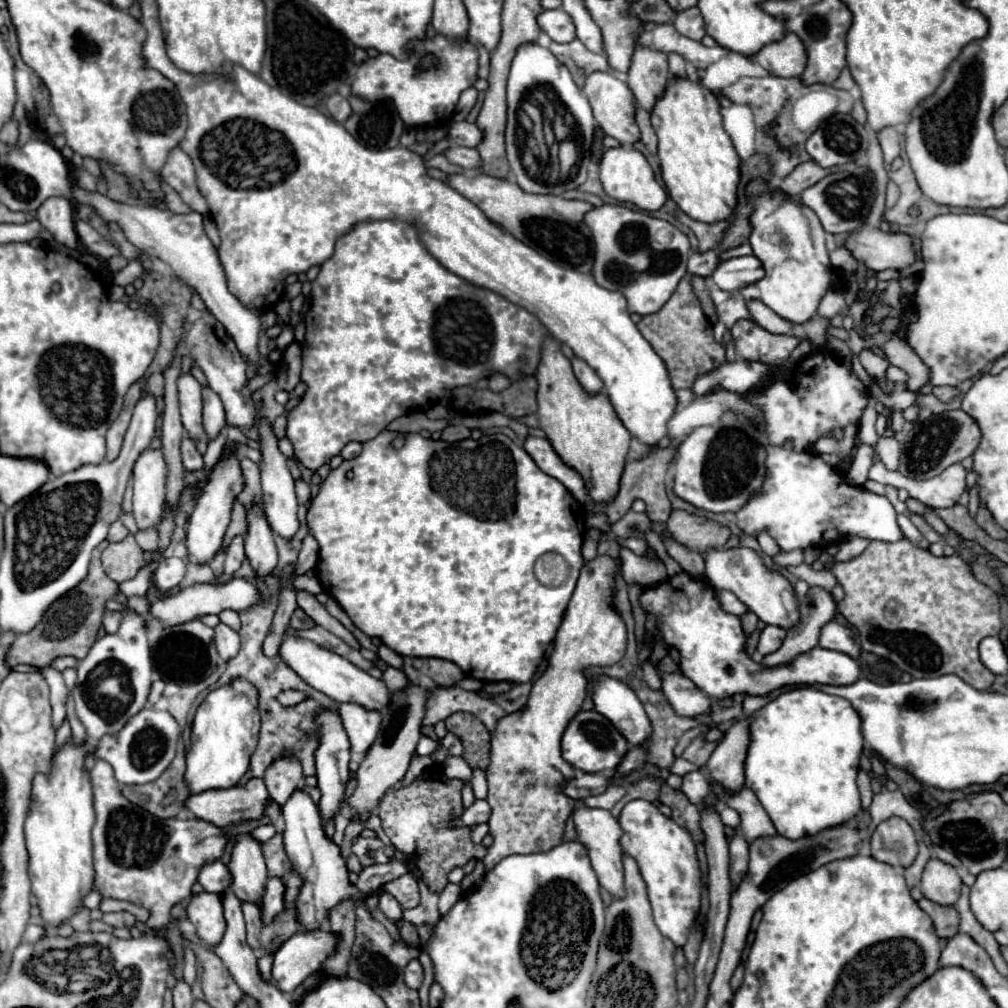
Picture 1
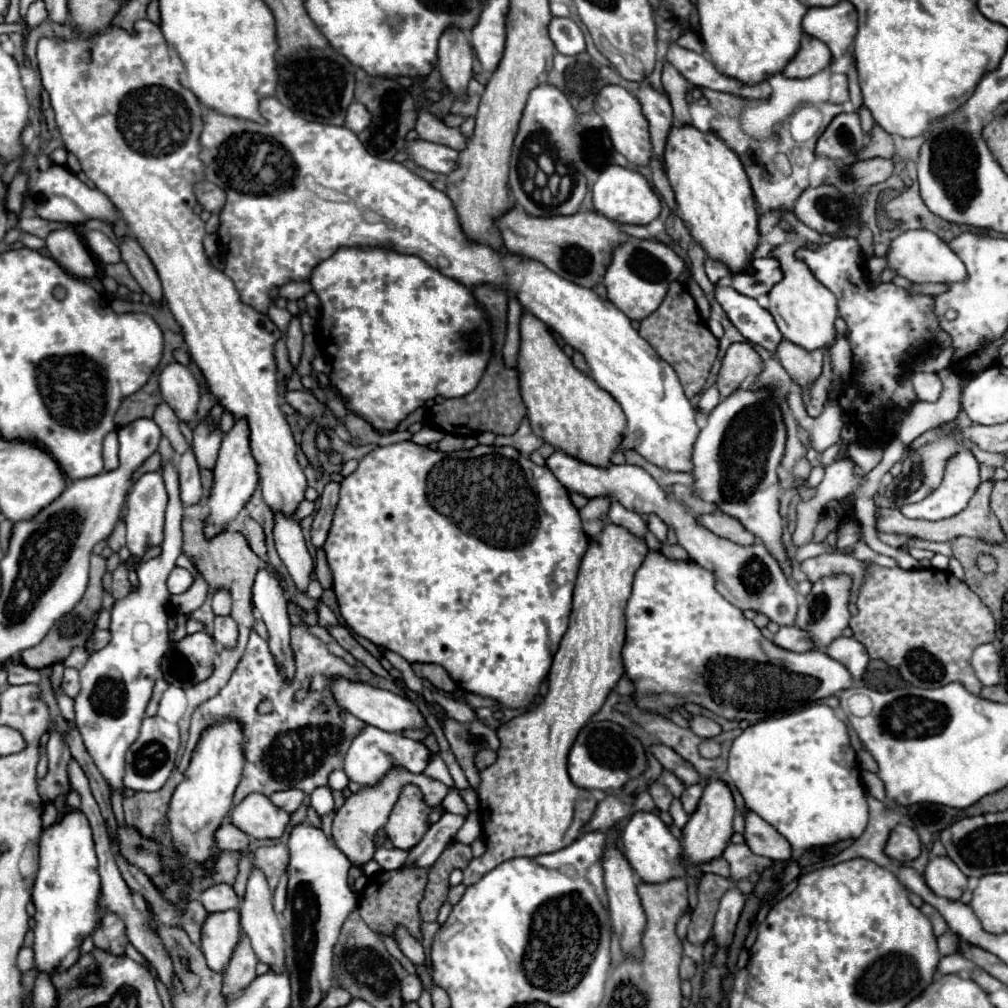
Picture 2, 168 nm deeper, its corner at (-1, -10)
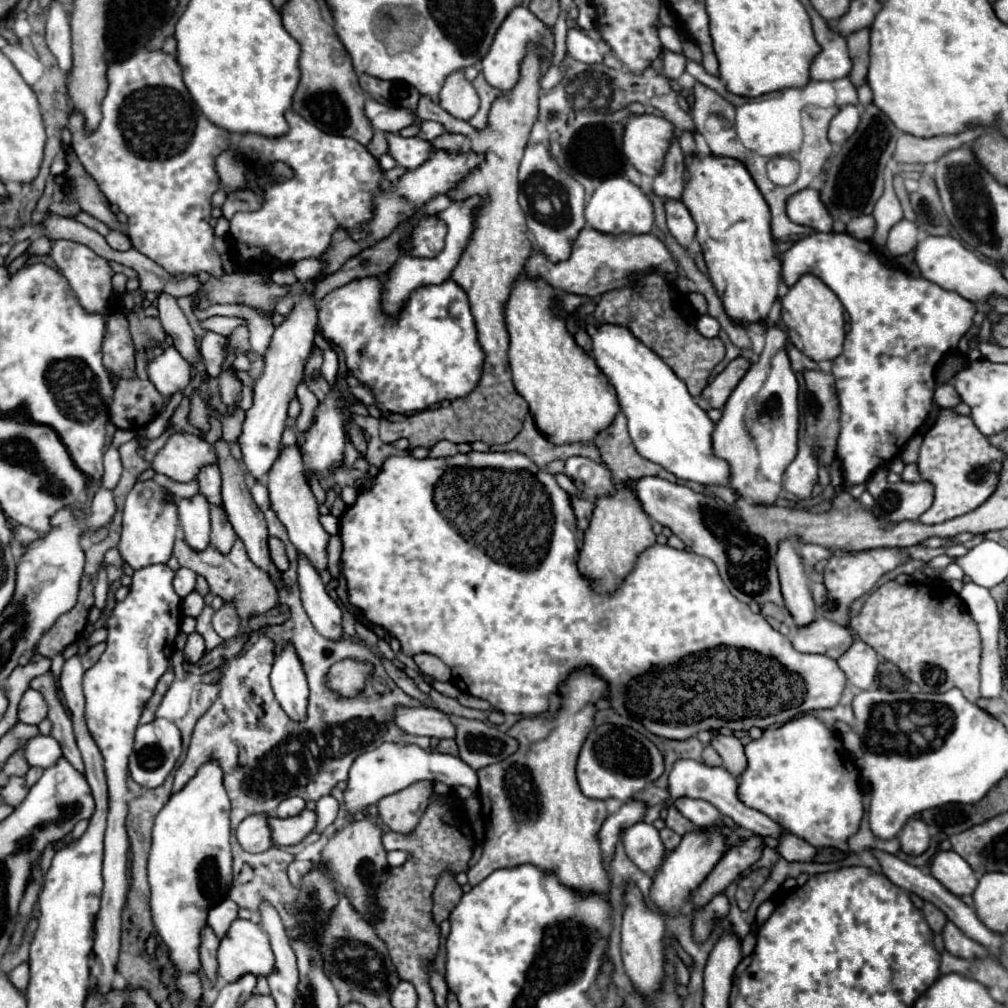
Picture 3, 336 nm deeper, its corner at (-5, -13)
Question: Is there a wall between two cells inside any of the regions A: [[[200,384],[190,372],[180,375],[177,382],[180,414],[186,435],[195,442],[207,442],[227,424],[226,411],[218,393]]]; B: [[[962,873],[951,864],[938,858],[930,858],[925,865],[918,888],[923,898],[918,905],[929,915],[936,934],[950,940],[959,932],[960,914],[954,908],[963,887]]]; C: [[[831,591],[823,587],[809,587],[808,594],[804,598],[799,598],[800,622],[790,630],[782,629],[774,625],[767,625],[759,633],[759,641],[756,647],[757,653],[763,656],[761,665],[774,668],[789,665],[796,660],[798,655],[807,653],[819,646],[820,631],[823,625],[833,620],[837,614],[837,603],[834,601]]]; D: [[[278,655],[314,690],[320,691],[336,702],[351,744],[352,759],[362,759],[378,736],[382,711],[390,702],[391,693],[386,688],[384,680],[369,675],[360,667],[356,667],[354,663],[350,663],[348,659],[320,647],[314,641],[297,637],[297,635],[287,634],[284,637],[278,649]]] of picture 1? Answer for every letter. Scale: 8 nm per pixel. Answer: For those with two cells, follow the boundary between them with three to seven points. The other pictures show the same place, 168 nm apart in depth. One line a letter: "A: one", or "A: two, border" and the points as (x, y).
A: two, border (202, 386), (200, 388), (202, 426), (209, 439)
B: two, border (923, 898), (925, 897), (937, 904), (953, 906)
C: two, border (787, 630), (781, 644), (773, 652), (763, 656)
D: two, border (338, 705), (341, 702), (349, 701), (361, 704), (365, 708), (381, 711)

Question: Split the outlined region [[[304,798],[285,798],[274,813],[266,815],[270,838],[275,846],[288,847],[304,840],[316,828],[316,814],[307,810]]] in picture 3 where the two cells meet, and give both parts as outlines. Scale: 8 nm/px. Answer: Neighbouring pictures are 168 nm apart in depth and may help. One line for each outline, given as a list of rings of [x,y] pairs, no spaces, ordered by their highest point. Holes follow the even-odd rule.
[[[299,796],[285,798],[275,809],[274,815],[279,816],[279,818],[297,816],[297,814],[306,810],[305,803],[304,798],[300,798]]]
[[[307,809],[288,818],[279,818],[274,813],[268,813],[266,821],[271,841],[282,848],[301,842],[316,828],[316,814]]]

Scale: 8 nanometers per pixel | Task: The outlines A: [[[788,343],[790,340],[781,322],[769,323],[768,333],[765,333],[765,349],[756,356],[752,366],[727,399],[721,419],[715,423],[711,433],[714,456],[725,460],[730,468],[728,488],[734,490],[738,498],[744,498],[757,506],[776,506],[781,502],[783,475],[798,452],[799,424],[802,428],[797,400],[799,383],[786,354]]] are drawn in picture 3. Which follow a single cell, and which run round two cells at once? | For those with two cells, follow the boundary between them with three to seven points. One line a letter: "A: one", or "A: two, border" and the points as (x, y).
A: one

